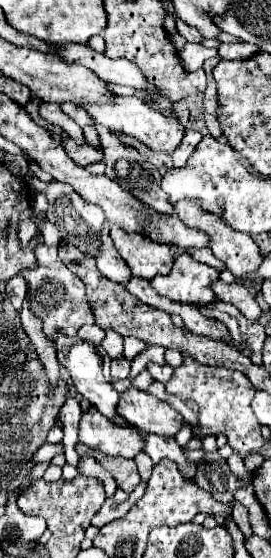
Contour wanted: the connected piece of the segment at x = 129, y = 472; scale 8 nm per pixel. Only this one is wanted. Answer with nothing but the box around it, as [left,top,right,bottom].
[75,443,141,493]

